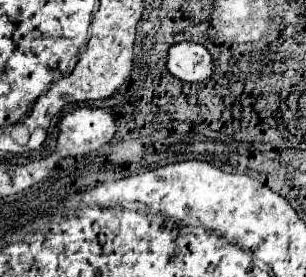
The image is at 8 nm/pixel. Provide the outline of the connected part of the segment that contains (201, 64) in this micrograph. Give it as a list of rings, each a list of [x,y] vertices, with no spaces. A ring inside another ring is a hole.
[[[177,42],[167,50],[167,70],[185,82],[203,82],[213,72],[213,58],[201,44]]]

